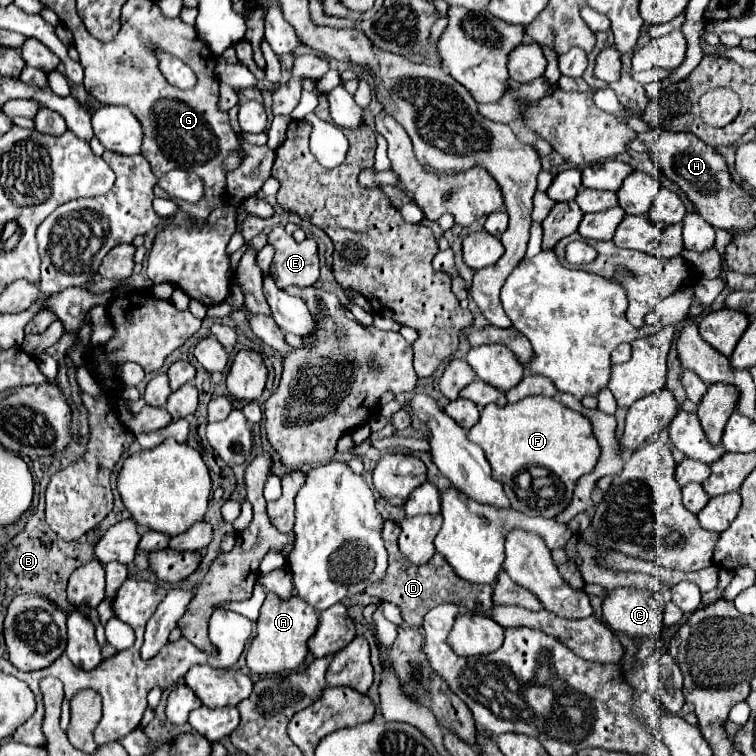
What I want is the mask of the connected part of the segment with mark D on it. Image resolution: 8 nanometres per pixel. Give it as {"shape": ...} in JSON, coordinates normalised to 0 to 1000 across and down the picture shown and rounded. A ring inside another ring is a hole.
{"shape":[[[509,688],[507,712],[509,712],[509,725],[515,728],[515,754],[512,754],[512,765],[504,772],[491,772],[483,778],[483,783],[488,788],[499,788],[504,794],[512,794],[512,796],[528,802],[533,820],[546,831],[557,831],[560,815],[581,799],[612,799],[623,810],[647,812],[649,799],[652,799],[652,794],[649,794],[652,778],[644,778],[644,775],[634,778],[631,772],[618,772],[618,767],[607,767],[607,762],[602,762],[602,757],[597,757],[591,741],[586,741],[586,735],[581,735],[581,730],[562,749],[544,746],[528,730],[528,722],[525,722],[528,704],[530,704],[528,693]]]}

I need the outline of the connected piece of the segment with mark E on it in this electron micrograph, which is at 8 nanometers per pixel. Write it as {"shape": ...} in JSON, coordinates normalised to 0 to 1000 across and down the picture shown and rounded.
{"shape":[[[374,299],[361,302],[356,310],[356,323],[364,325],[364,341],[358,349],[358,362],[369,381],[380,378],[414,378],[422,370],[422,339],[419,323],[411,315],[390,320]]]}

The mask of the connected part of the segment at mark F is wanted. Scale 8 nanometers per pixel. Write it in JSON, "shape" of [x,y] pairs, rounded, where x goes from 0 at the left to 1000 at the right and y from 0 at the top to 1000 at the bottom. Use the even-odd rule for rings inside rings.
{"shape":[[[702,524],[689,532],[657,537],[647,534],[636,542],[636,556],[618,571],[618,579],[636,590],[655,630],[676,664],[676,672],[697,683],[734,685],[755,664],[755,651],[771,627],[779,627],[792,606],[792,585],[784,574],[782,558],[771,556],[763,545],[750,542],[734,526]],[[718,619],[718,630],[705,627],[697,648],[684,640],[684,630],[694,622]]]}

